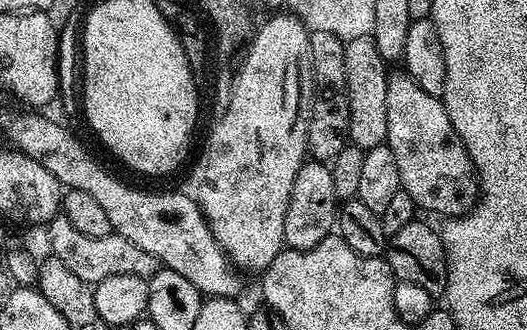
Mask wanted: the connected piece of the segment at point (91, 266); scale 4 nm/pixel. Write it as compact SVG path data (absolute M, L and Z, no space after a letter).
M61 213L50 220L48 230L49 250L56 257L60 257L60 261L64 261L64 265L68 265L68 269L72 269L72 273L76 273L76 277L80 277L80 281L85 283L93 285L104 281L104 277L116 277L116 273L149 277L160 269L158 259L152 257L152 253L144 253L140 245L132 245L132 241L113 233L108 237L84 237L84 233L80 233L80 229L76 229L72 221L68 221L68 217Z

